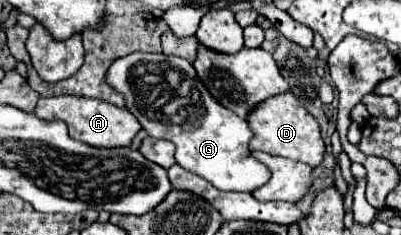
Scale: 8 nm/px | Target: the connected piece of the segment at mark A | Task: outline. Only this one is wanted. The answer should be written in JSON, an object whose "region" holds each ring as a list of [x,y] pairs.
{"region":[[[59,95],[59,97],[41,97],[35,111],[39,119],[45,121],[65,121],[69,127],[69,135],[81,143],[93,145],[93,147],[129,147],[137,131],[141,129],[139,121],[133,117],[129,109],[119,109],[111,103],[105,103],[101,99],[87,99],[87,97],[77,97],[77,95]]]}

